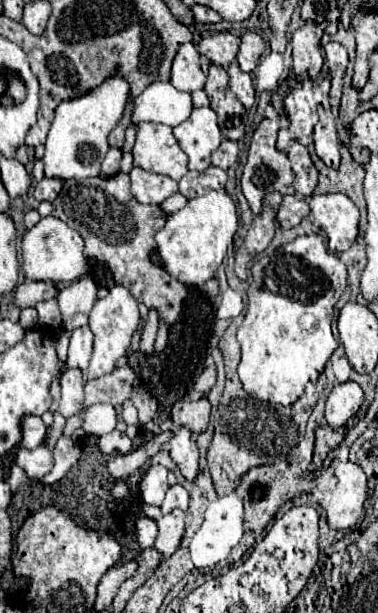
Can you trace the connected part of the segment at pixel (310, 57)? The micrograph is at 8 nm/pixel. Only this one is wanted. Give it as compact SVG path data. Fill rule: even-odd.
M307 21L301 29L297 29L291 37L293 72L296 76L307 73L311 79L317 77L321 71L324 56L322 53L321 38L327 22L315 23Z

